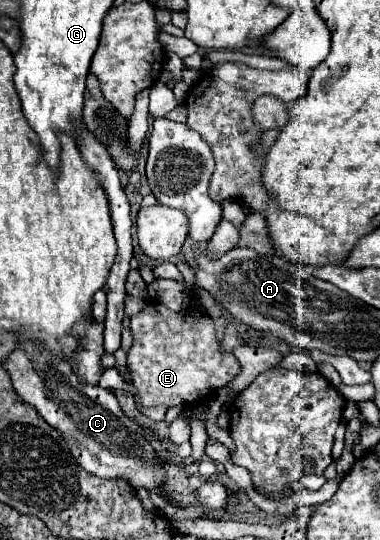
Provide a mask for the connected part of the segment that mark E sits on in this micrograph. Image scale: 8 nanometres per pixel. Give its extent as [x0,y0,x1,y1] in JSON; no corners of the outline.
[127,301,241,407]

